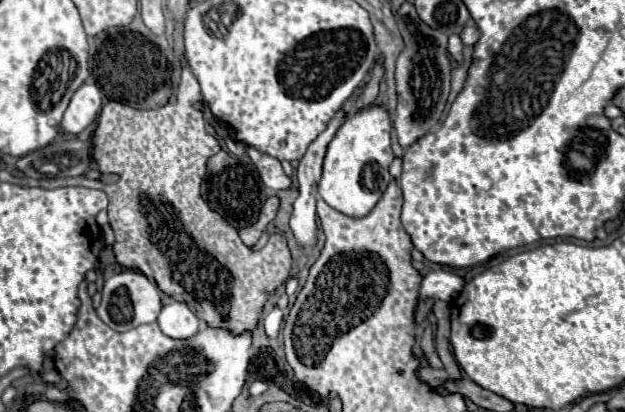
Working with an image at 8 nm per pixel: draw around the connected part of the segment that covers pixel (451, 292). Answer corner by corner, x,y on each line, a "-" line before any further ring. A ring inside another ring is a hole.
437,269
437,271
431,271
423,279
419,297
421,299
433,297
433,299
441,299
441,301
453,301
463,291
463,285
465,285
465,279
461,275
457,275
455,271

